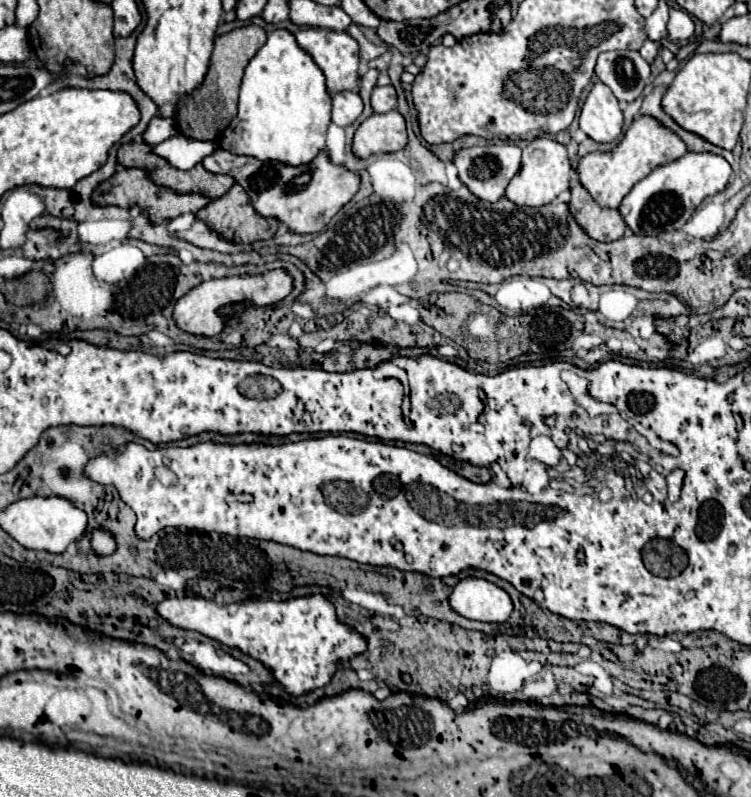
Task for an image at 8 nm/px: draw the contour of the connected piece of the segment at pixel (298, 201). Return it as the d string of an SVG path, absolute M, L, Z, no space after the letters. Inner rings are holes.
M215 148L215 152L205 156L201 164L213 174L231 176L249 194L253 210L261 218L275 218L293 234L321 232L359 190L359 176L343 166L331 164L327 154L319 154L303 168L287 168L285 164L261 162L251 156L231 156L229 152L223 152L223 148ZM301 174L311 174L311 180L307 184L295 184L295 178Z

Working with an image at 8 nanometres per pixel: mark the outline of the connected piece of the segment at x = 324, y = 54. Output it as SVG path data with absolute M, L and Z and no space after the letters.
M307 28L307 30L297 32L295 40L325 74L329 94L351 90L359 84L359 46L347 32L333 32L333 30L325 30L325 28Z

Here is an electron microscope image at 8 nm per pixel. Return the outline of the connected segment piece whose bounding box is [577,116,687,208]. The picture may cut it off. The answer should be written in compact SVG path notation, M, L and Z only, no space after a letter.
M639 116L633 120L629 130L625 132L623 140L617 144L613 152L593 152L579 158L577 164L577 176L583 188L591 194L591 198L603 206L603 208L619 208L623 196L649 172L653 172L657 166L669 164L677 158L687 154L685 144L677 134L661 126L651 116Z

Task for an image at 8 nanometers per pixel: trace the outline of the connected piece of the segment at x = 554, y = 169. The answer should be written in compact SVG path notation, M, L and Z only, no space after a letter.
M539 136L523 148L521 170L509 182L509 186L505 190L505 198L517 206L531 206L531 208L545 206L545 204L553 202L561 192L569 190L571 174L573 174L573 168L569 166L565 146L547 136Z

